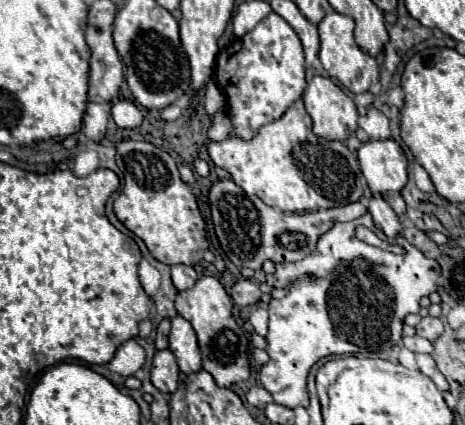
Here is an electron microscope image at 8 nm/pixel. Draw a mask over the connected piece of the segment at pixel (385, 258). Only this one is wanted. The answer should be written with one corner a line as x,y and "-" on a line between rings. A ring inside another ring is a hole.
365,213
359,219
335,223
319,237
311,255
303,261
279,263
275,273
267,275
271,287
287,289
283,299
271,299
269,303
267,353
271,359
259,371
261,385
279,405
289,409
309,405
307,373
321,357
389,351
401,339
405,315
419,313
419,299
437,289
441,267
435,259
429,259
417,247
411,247
403,235
395,241
407,249
405,255
393,255
371,247
357,239
355,229
359,225
375,231
381,239
387,239
383,231
375,227
371,215
-
341,259
355,259
355,263
343,263

